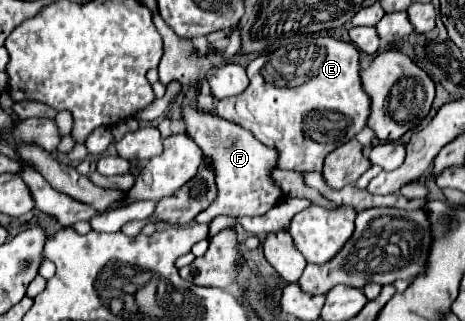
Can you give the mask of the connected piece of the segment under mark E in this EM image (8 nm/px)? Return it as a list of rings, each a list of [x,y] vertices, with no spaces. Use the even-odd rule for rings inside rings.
[[[307,38],[297,44],[283,46],[271,54],[255,58],[247,66],[251,84],[247,90],[233,98],[217,102],[219,118],[235,122],[249,130],[261,144],[277,150],[277,168],[281,170],[315,170],[321,172],[325,156],[341,144],[355,138],[363,126],[367,126],[371,114],[371,98],[363,90],[359,78],[359,50],[343,40],[335,38]]]

